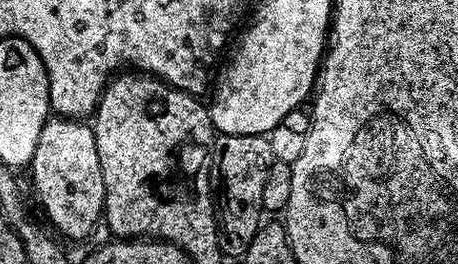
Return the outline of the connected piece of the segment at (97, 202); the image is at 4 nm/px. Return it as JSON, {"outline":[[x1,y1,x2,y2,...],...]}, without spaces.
{"outline":[[66,117,48,118,29,164,39,203,67,241,83,241,104,218,105,181,97,161,94,130,86,122]]}

